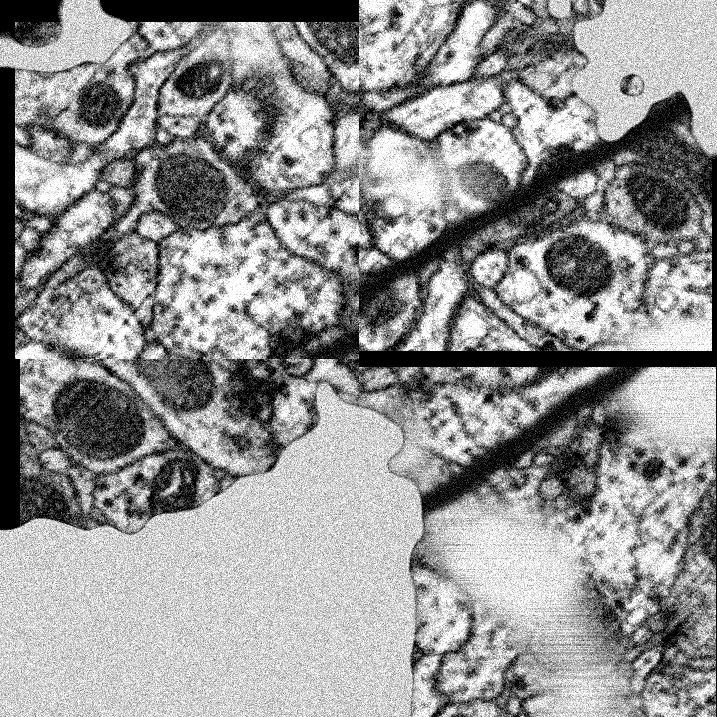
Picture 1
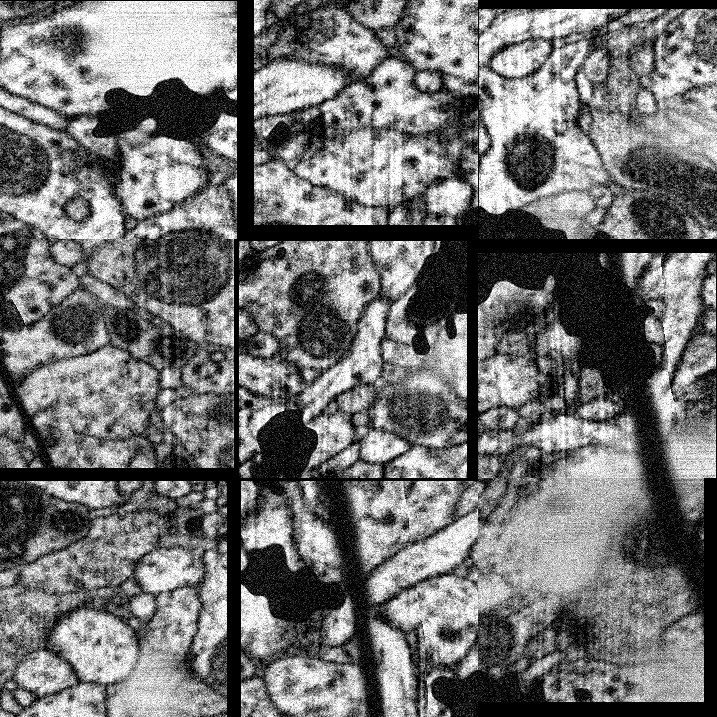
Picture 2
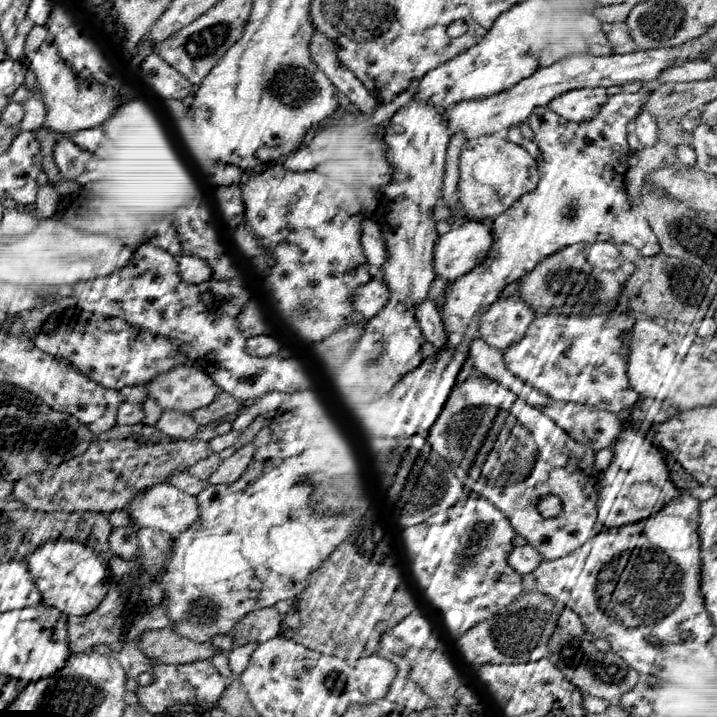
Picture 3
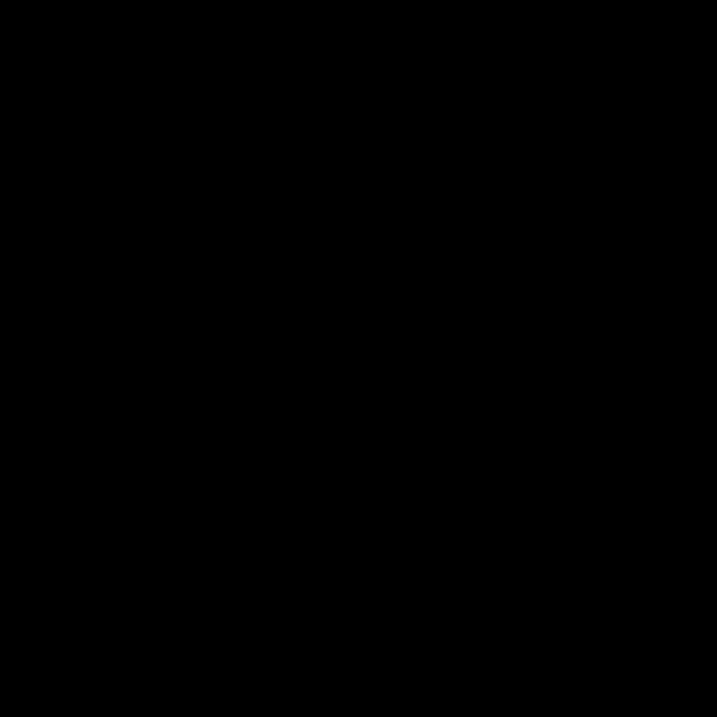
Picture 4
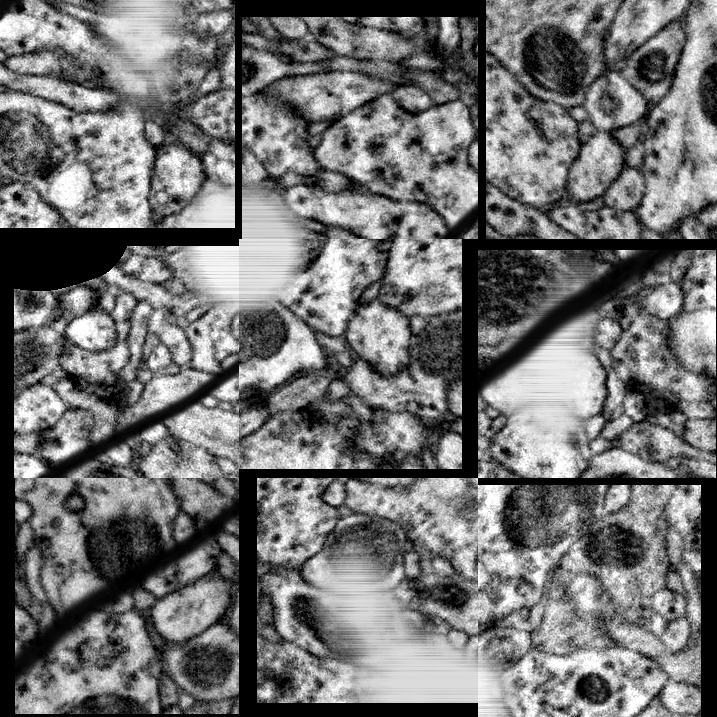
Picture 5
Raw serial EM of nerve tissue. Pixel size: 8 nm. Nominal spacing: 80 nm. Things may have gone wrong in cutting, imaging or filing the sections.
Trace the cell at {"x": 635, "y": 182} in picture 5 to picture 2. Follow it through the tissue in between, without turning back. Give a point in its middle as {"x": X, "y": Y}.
{"x": 378, "y": 447}

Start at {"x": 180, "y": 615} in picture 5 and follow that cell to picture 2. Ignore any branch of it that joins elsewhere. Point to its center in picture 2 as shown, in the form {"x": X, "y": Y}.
{"x": 536, "y": 151}

